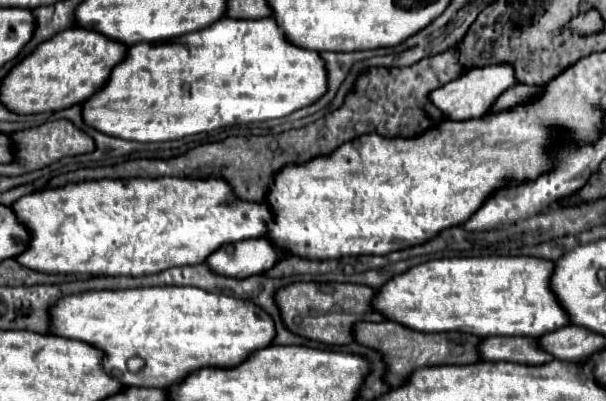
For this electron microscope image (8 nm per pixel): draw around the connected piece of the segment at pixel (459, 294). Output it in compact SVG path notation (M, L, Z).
M468 256L468 258L440 258L428 260L392 278L378 288L374 308L388 320L402 322L414 330L426 332L466 332L480 338L488 336L544 336L558 328L570 326L570 316L560 306L556 294L550 290L550 276L554 264L536 256Z

